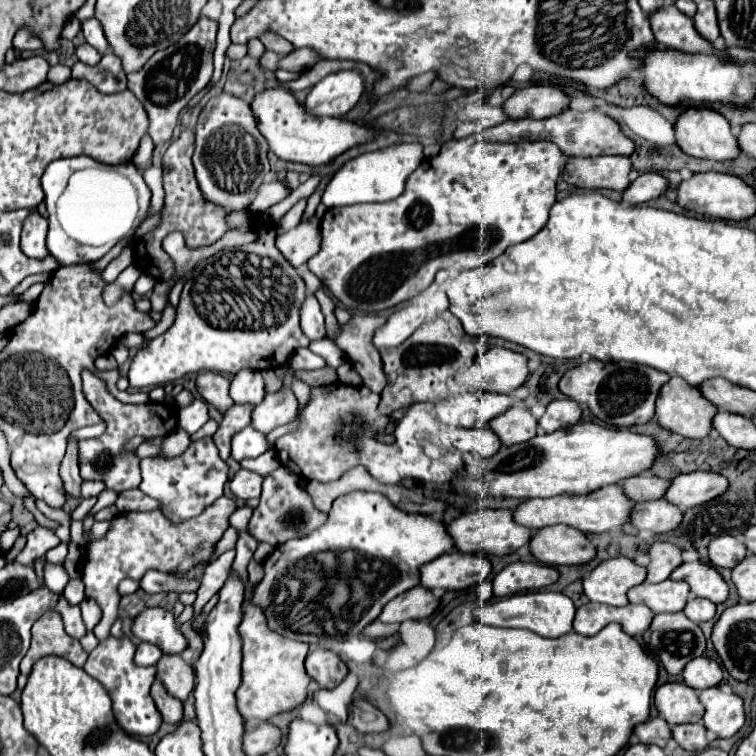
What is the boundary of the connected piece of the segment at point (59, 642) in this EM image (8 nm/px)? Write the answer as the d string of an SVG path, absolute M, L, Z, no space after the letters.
M47 610L31 628L31 648L27 650L25 658L21 660L21 674L29 674L33 664L47 656L67 656L67 660L75 666L83 666L87 660L87 652L81 648L79 640L71 638L63 630L63 620L55 610Z

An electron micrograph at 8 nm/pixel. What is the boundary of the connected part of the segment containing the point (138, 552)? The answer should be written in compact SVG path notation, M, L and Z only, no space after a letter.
M233 498L215 500L203 514L181 522L171 524L161 512L125 512L111 520L107 534L95 542L91 542L85 564L83 564L83 584L87 598L93 598L101 610L103 618L95 626L95 636L105 640L115 620L109 620L109 614L117 614L119 592L117 584L125 578L141 580L147 570L159 570L177 578L197 578L199 572L211 562L215 552L215 544L221 540L223 532L229 528L229 516L237 510L237 502Z

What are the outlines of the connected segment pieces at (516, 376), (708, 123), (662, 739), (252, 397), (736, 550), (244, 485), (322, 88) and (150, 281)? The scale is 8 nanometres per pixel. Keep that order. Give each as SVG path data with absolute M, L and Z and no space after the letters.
M491 348L461 374L461 382L475 390L509 394L525 384L529 376L527 358L507 348Z
M687 110L685 114L679 116L675 124L675 136L677 136L677 146L693 156L693 158L707 158L707 160L735 160L741 154L741 148L737 144L737 136L731 132L731 126L725 116L721 116L715 110Z
M657 716L635 726L635 736L643 744L655 744L659 748L667 748L667 742L671 740L671 728L661 716Z
M249 368L237 372L235 378L233 378L233 382L231 382L229 396L233 398L235 404L251 404L251 406L257 406L263 400L263 396L265 396L261 372L249 370Z
M719 536L709 544L709 558L717 568L735 568L747 556L747 546L733 536Z
M239 470L235 478L229 482L229 488L235 494L235 498L249 500L249 498L259 498L261 484L263 484L261 474L251 472L251 470Z
M355 70L327 74L307 94L303 108L313 116L345 116L363 94L363 78Z
M141 274L139 276L139 280L135 282L135 286L133 286L133 290L137 292L137 294L149 294L151 292L151 288L155 286L155 278L153 276L149 276L149 274Z

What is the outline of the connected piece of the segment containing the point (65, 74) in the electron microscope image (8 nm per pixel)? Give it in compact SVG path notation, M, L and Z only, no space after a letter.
M63 64L49 68L49 74L47 74L47 80L49 80L49 82L61 84L61 82L65 82L67 78L71 78L71 68L67 68L67 66L63 66Z

